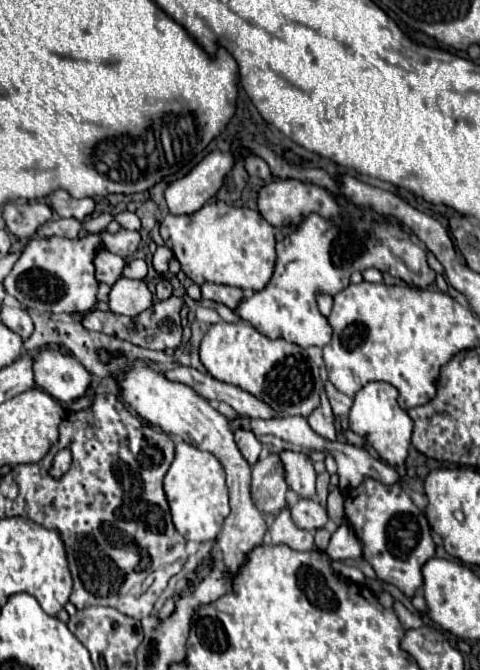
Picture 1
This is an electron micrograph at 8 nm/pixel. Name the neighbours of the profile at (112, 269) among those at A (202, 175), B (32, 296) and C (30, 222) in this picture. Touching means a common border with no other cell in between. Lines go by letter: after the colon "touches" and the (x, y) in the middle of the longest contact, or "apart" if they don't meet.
A: apart
B: touches (109, 251)
C: apart

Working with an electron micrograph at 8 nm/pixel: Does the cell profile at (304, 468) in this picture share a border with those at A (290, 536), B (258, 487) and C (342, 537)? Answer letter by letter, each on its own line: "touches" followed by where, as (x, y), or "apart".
A: apart
B: touches (283, 469)
C: apart

